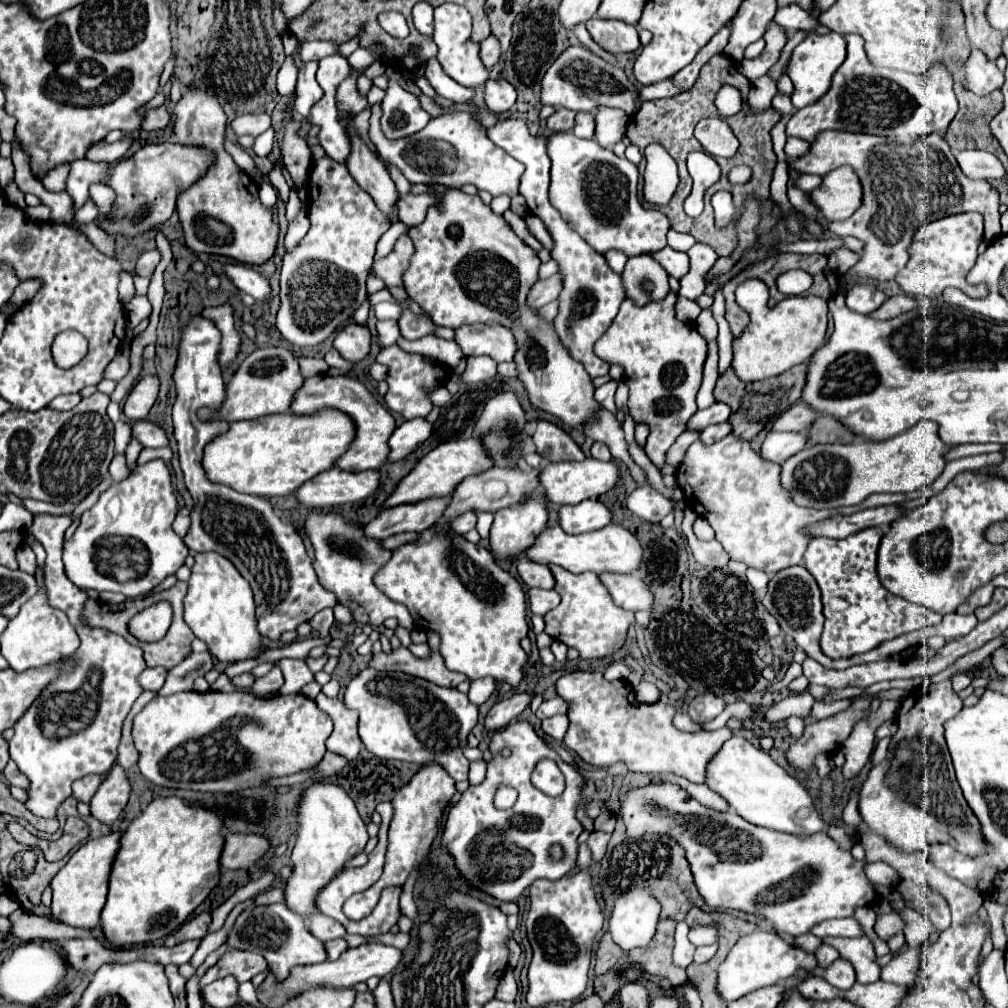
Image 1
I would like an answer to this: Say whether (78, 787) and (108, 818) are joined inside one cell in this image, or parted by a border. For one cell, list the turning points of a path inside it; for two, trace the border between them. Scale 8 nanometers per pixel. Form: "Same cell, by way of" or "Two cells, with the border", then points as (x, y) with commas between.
Two cells, with the border (89, 804), (91, 803), (93, 796), (97, 793), (97, 790), (99, 789), (99, 786), (101, 785), (103, 778)

